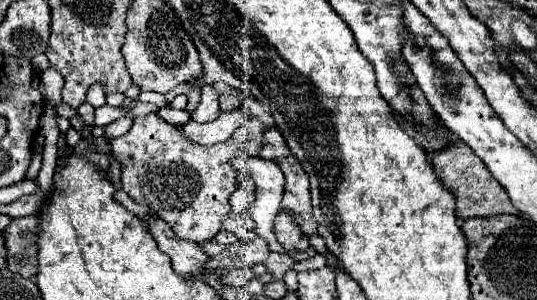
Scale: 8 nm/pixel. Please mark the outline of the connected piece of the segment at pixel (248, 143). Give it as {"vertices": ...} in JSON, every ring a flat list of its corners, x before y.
{"vertices":[[149,113,143,119,133,119,131,129,111,139,109,147,121,165,121,185,127,195,167,221,179,239,205,243,215,239,225,217,231,213,229,197,239,183,231,159,239,157,241,151,247,151,249,157,257,157,263,147,265,129,264,123,252,118,247,125,233,131,225,143,199,145,185,139,177,125,165,123,157,113]]}

